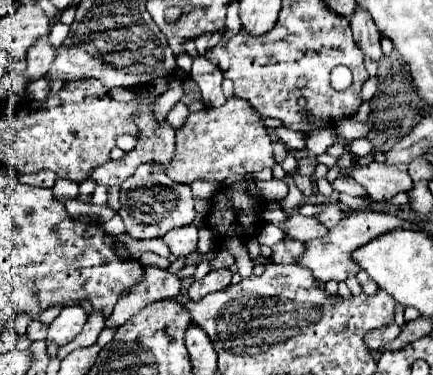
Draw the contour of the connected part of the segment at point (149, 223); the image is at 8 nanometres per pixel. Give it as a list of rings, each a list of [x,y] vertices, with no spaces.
[[[146,162],[136,168],[136,172],[120,186],[120,204],[118,214],[122,216],[126,232],[132,238],[160,238],[170,228],[188,226],[196,218],[190,186],[170,180],[164,166],[158,162]]]

